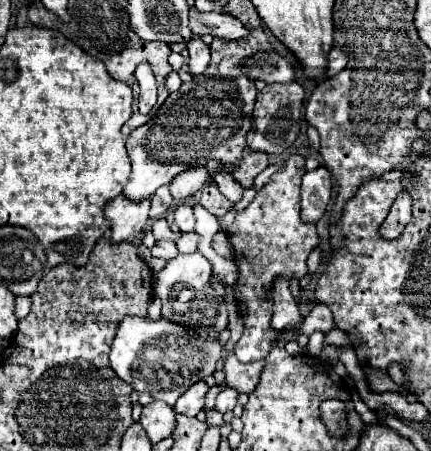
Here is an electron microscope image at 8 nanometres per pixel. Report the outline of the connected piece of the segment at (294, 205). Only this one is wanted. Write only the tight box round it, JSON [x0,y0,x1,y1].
[227,155,319,363]

